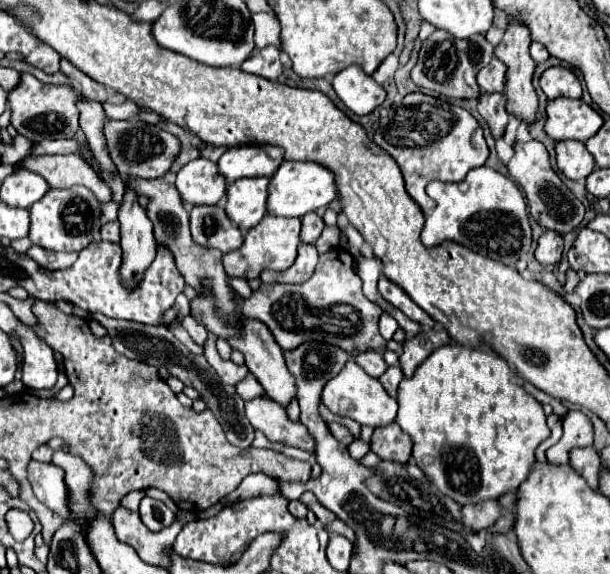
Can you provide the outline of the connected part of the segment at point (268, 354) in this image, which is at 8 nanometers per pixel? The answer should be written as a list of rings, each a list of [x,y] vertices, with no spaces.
[[[243,319],[243,335],[239,335],[239,339],[227,339],[227,341],[233,349],[239,349],[245,355],[247,369],[257,377],[257,381],[263,385],[263,389],[271,401],[279,403],[281,407],[287,407],[297,397],[295,379],[287,371],[287,365],[283,359],[283,349],[275,343],[275,339],[271,339],[271,331],[267,331],[267,327],[263,327],[261,323],[253,323],[251,319]]]

